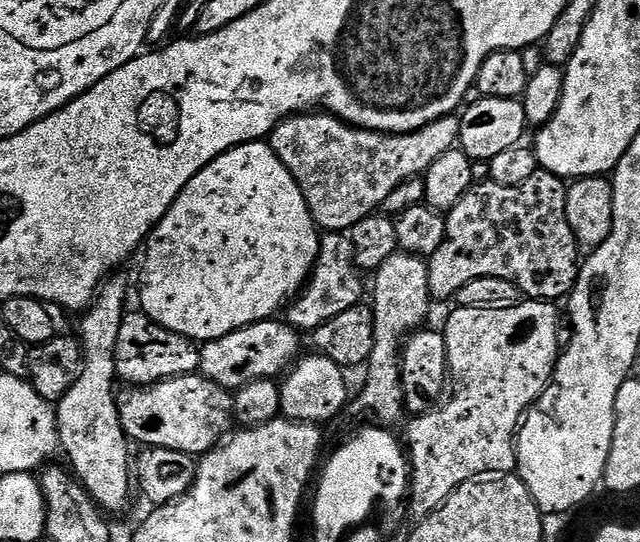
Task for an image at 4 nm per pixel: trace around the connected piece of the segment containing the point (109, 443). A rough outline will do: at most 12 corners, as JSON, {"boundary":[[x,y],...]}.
{"boundary":[[129,283],[80,316],[81,372],[55,404],[60,450],[105,513],[131,491],[119,421]]}

